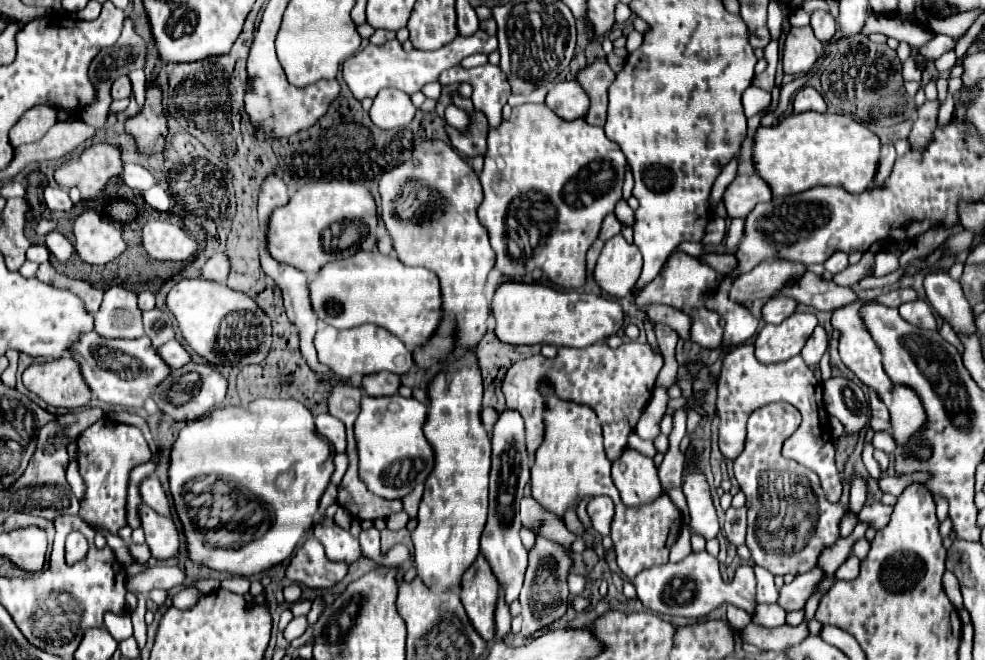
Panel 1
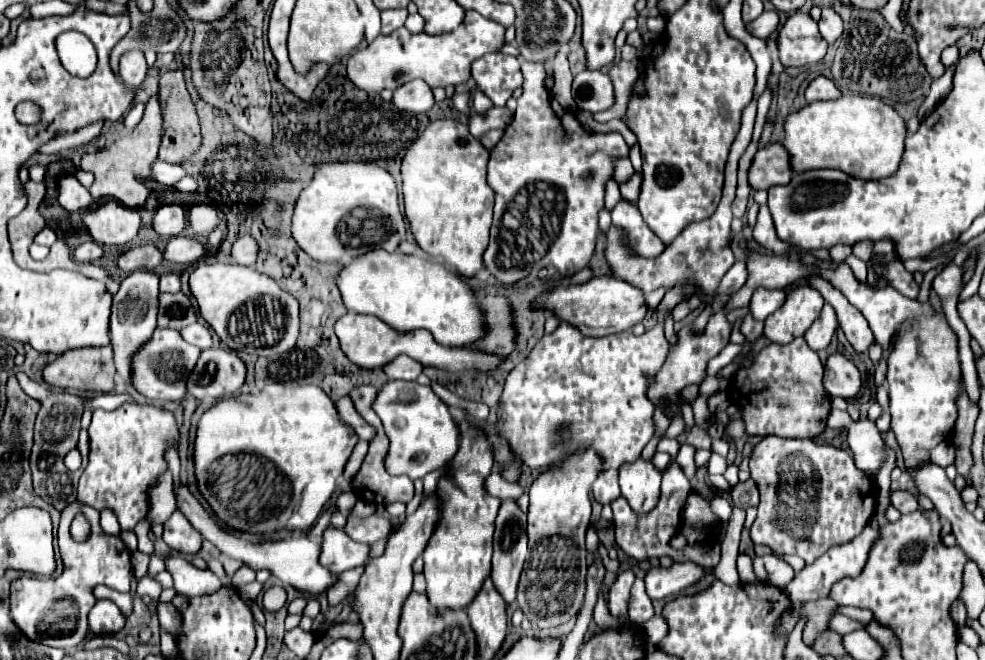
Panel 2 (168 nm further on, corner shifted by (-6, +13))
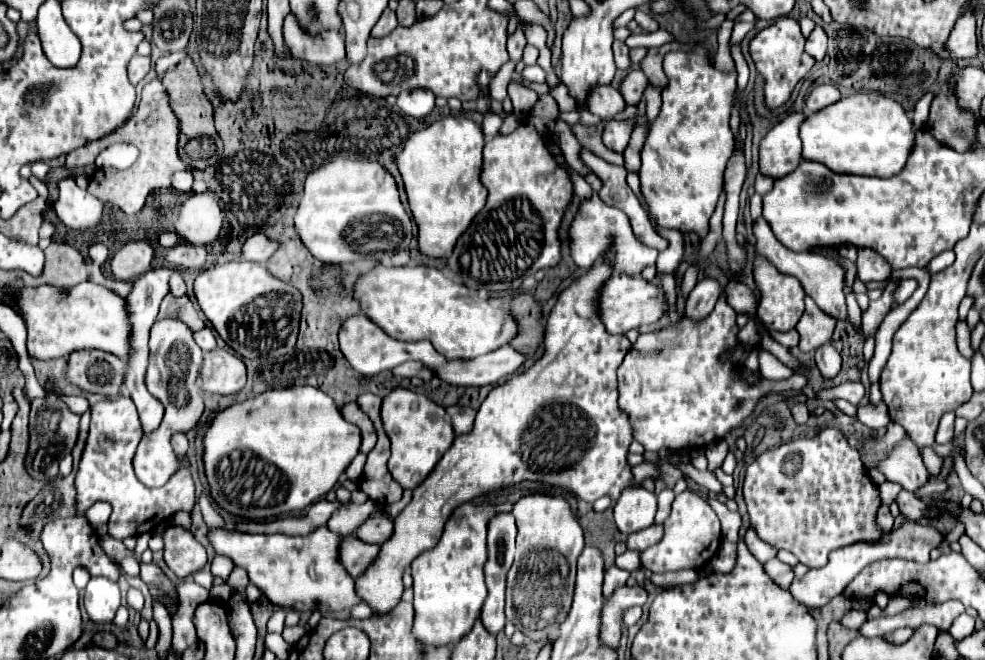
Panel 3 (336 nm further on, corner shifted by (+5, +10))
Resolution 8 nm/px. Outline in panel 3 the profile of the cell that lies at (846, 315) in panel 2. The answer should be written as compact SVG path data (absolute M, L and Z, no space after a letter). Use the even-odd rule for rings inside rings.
M758 217L752 223L752 231L754 231L754 237L756 237L758 253L768 257L768 261L780 273L796 277L802 283L804 291L816 301L816 305L820 309L824 309L828 315L832 315L836 319L846 319L848 317L848 313L846 313L846 297L844 297L844 269L840 265L836 265L836 261L824 257L822 253L812 253L812 251L798 251L796 253L796 251L780 245L780 241L774 237L774 233L772 233L770 225L764 221L764 217Z

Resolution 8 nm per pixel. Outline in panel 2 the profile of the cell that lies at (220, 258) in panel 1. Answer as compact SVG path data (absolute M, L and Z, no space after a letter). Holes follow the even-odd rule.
M241 236L231 248L231 256L241 266L255 266L257 242L251 236Z

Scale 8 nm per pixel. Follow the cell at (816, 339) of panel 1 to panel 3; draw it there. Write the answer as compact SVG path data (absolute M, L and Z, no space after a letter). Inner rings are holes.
M806 297L804 301L806 301L806 311L800 317L796 329L800 333L800 345L798 345L800 351L808 353L808 351L814 351L820 345L830 341L830 337L834 333L834 327L836 327L836 319L828 317L828 313L824 313L812 301L812 297Z

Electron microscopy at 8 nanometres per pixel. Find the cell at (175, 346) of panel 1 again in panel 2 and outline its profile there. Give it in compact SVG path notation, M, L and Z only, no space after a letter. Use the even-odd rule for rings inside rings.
M195 322L195 324L187 326L187 328L183 328L179 334L183 336L185 342L189 342L189 344L193 344L193 346L199 346L201 350L213 346L211 332L209 332L207 324L203 324L203 322Z

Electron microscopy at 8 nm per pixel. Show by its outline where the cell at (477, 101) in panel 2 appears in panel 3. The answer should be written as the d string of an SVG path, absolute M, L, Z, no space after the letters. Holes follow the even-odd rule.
M494 113L486 115L484 117L484 123L482 123L482 131L486 135L486 141L498 137L500 135L500 127L502 127L502 119L498 115L494 115Z

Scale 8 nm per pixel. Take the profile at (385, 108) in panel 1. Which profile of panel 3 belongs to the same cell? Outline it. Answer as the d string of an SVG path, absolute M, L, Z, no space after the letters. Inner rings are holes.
M410 89L398 95L398 107L410 117L426 117L434 109L434 93L428 89Z

